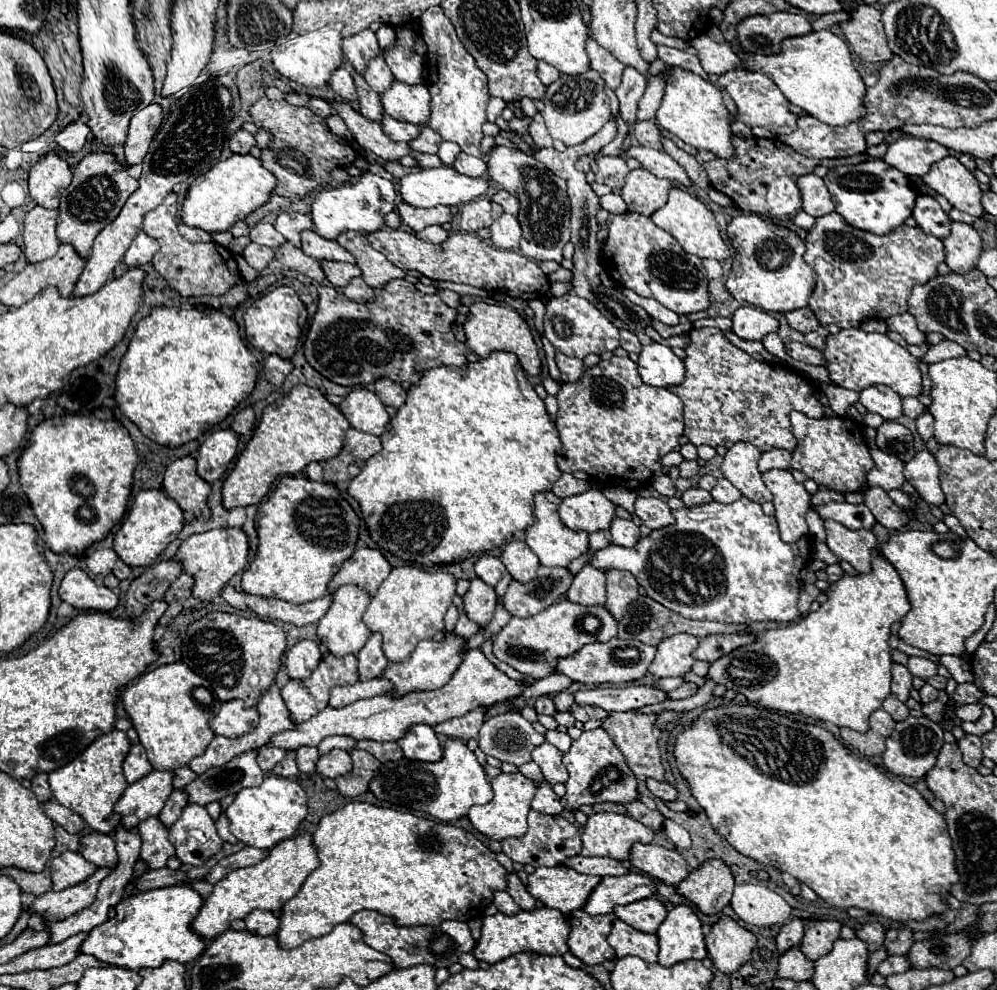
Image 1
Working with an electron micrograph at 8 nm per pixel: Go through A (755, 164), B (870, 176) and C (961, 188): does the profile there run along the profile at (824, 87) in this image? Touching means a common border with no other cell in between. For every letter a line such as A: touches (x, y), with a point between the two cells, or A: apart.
A: apart
B: apart
C: apart

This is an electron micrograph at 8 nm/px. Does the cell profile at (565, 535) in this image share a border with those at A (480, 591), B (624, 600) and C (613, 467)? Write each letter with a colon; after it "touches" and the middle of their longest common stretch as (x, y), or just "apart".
A: apart
B: apart
C: apart

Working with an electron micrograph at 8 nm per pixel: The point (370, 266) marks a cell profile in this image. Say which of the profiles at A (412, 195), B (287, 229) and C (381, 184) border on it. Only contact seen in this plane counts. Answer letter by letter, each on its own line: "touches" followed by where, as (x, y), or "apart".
A: apart
B: apart
C: touches (352, 230)

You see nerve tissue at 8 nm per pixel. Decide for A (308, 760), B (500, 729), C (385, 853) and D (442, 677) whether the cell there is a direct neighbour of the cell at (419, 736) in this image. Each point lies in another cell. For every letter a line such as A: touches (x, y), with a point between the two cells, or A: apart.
A: apart
B: apart
C: apart
D: apart

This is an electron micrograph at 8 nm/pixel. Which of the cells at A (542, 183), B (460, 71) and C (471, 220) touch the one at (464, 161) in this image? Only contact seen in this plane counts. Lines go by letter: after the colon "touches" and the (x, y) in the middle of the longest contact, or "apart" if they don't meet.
A: touches (486, 165)
B: touches (472, 155)
C: apart

